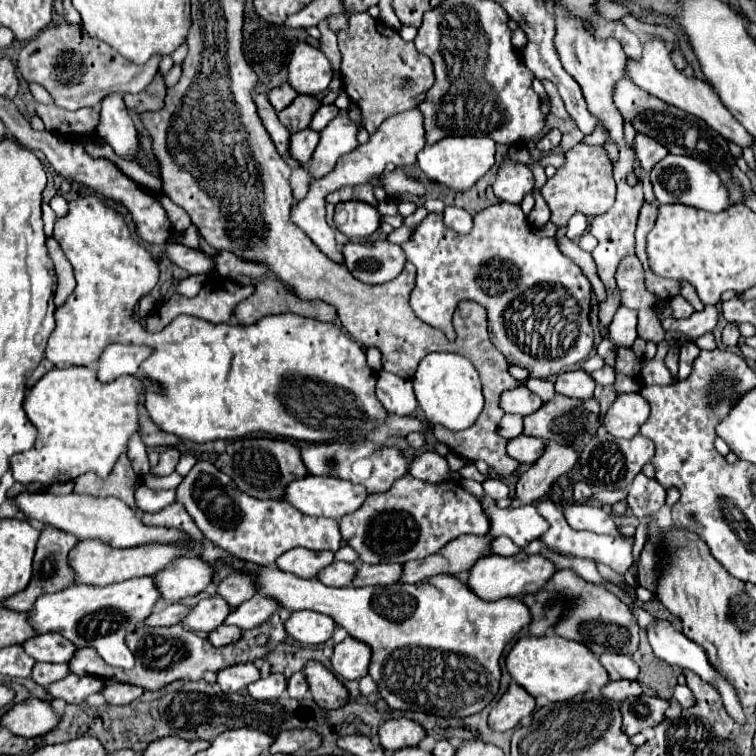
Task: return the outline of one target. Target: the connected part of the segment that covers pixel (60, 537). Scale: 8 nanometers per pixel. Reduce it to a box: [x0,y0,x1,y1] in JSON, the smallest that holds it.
[3,528,79,612]

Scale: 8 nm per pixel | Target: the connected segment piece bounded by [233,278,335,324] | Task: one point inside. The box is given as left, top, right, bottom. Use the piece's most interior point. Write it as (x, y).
(270, 297)

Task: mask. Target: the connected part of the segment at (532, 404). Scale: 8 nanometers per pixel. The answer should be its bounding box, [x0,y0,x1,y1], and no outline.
[499,386,543,416]

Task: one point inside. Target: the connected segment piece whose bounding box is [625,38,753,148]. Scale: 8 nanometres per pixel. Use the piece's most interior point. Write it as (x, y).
(655, 72)

